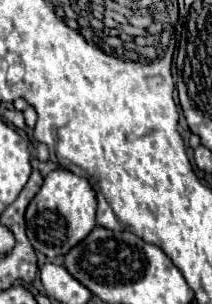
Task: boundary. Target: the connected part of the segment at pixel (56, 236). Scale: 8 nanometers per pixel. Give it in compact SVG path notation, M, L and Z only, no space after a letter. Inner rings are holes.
M52 170L44 178L40 192L34 196L34 204L36 210L26 210L26 234L34 250L42 252L50 260L68 254L96 226L96 190L86 178L76 176L70 170Z

